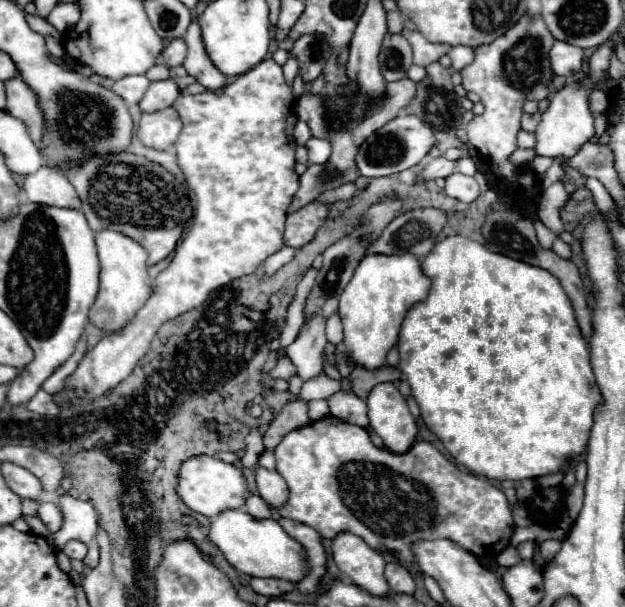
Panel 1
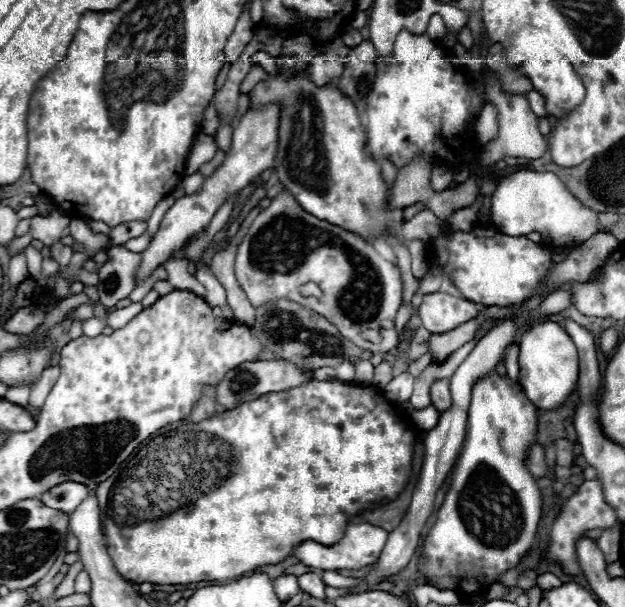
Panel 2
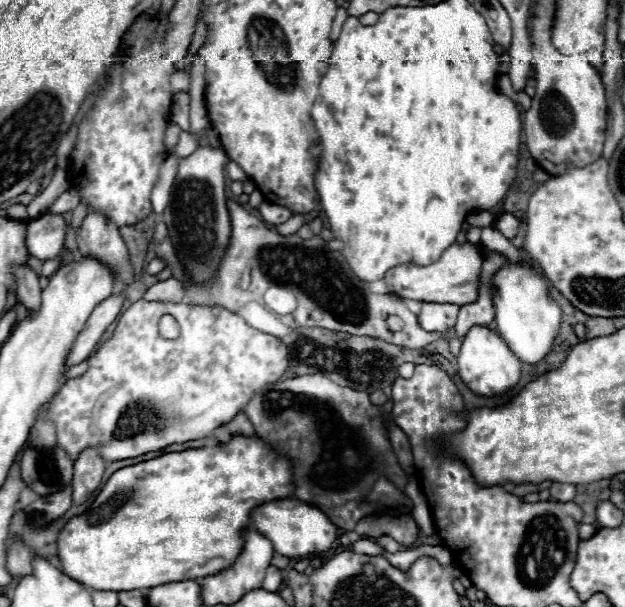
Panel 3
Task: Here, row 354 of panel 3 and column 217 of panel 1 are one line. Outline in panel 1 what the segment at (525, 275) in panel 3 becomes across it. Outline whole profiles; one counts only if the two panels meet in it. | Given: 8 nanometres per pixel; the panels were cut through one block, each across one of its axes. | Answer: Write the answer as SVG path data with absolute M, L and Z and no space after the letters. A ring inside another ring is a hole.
M244 508L226 510L212 518L208 538L240 572L258 578L280 578L298 584L304 578L304 548L292 540L276 520L256 520Z

